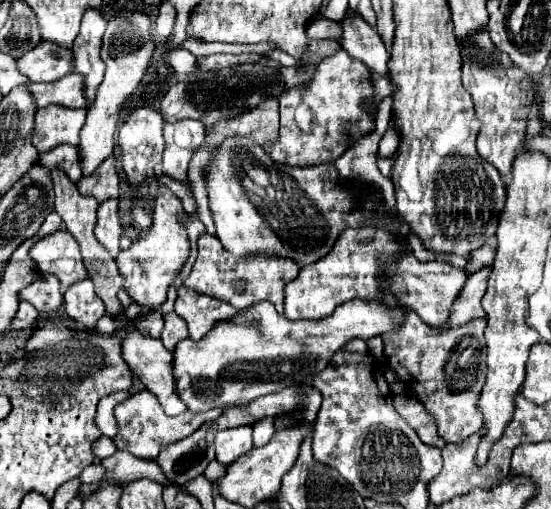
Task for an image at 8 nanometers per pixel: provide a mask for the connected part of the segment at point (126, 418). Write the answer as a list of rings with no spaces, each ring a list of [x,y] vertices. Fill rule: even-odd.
[[[142,390],[138,394],[132,394],[126,400],[122,400],[116,406],[114,414],[116,414],[116,422],[118,422],[120,430],[112,438],[112,442],[116,444],[118,450],[126,450],[126,452],[130,452],[142,460],[156,458],[156,454],[160,452],[162,446],[168,446],[190,436],[192,432],[196,432],[202,426],[202,422],[212,420],[212,412],[196,414],[190,410],[186,410],[184,414],[178,414],[178,416],[166,416],[164,410],[160,408],[160,404],[156,402],[156,396],[148,390]]]

